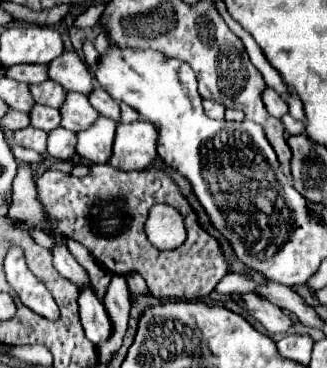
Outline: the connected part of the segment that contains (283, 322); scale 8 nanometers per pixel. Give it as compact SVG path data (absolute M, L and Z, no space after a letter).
M245 293L243 295L245 301L245 309L251 317L255 317L269 333L285 333L293 327L293 321L289 315L285 315L277 305L269 303L267 299L259 297L259 295L251 295Z

